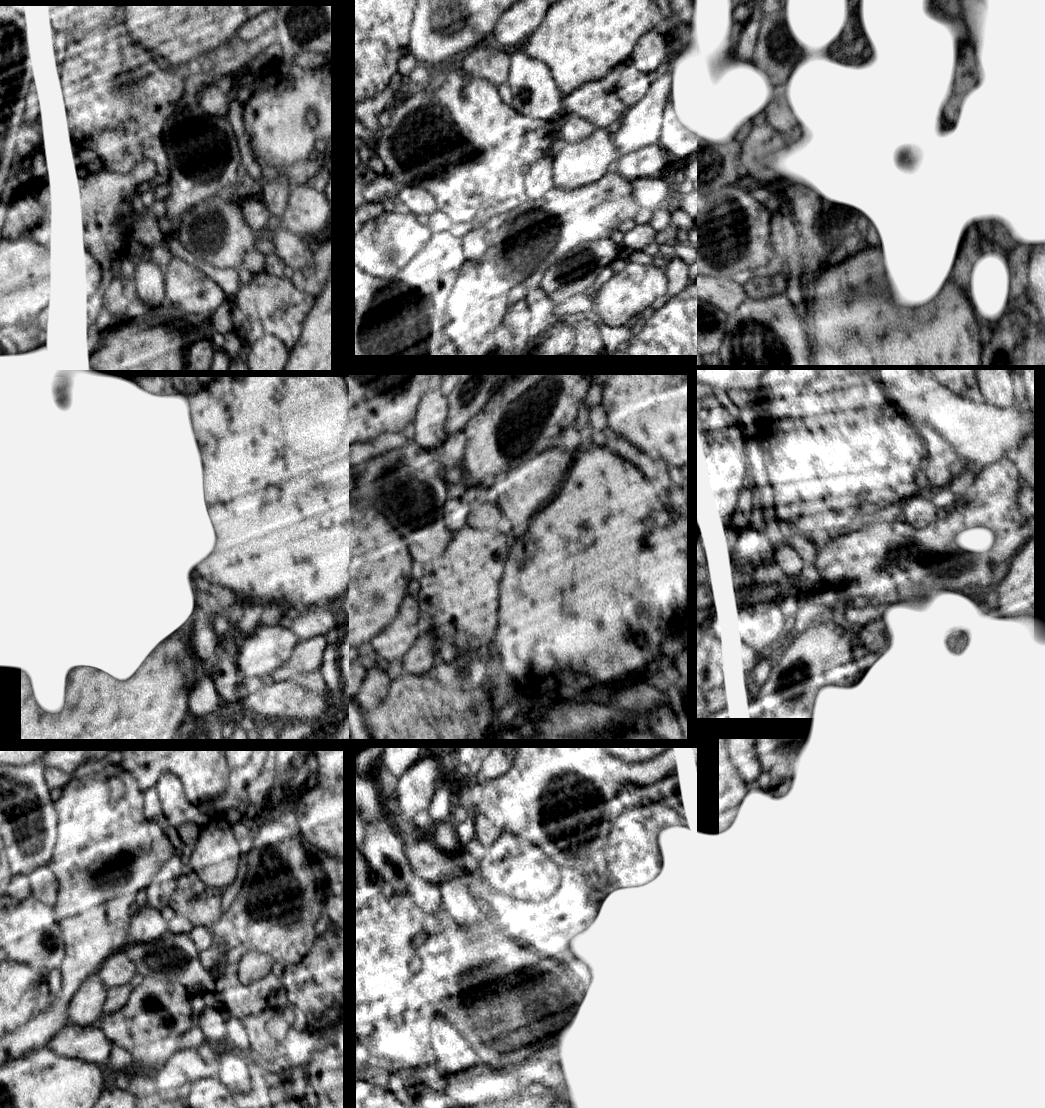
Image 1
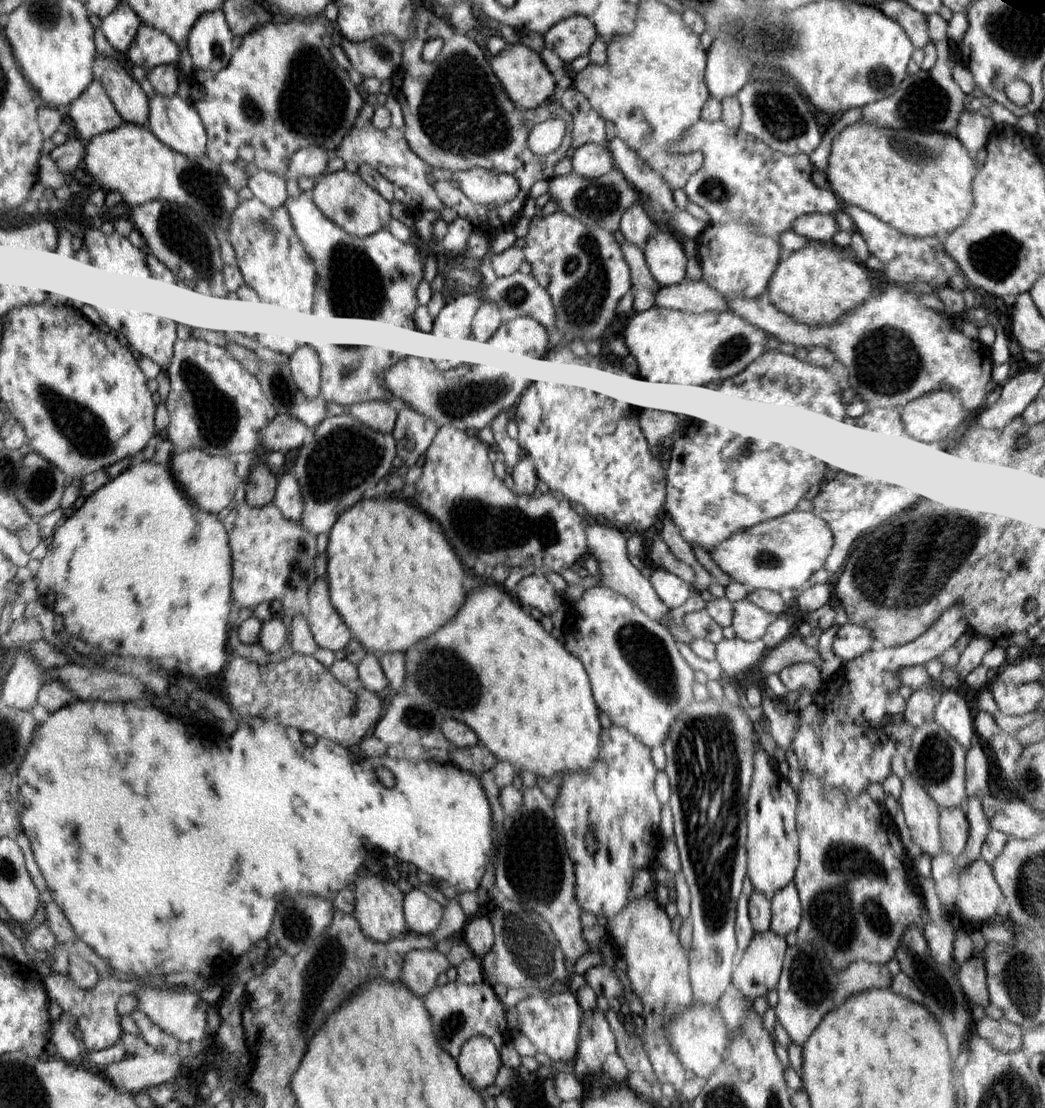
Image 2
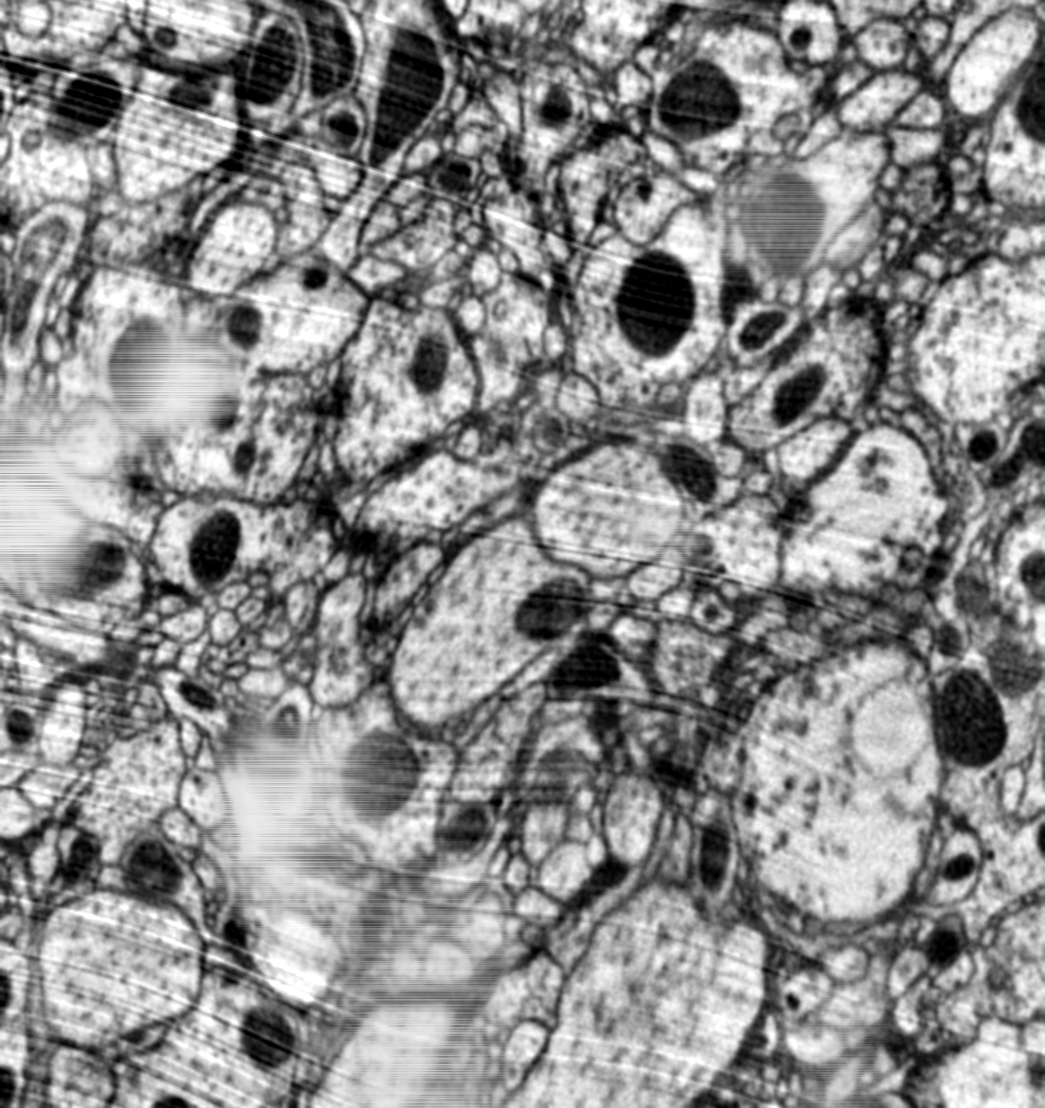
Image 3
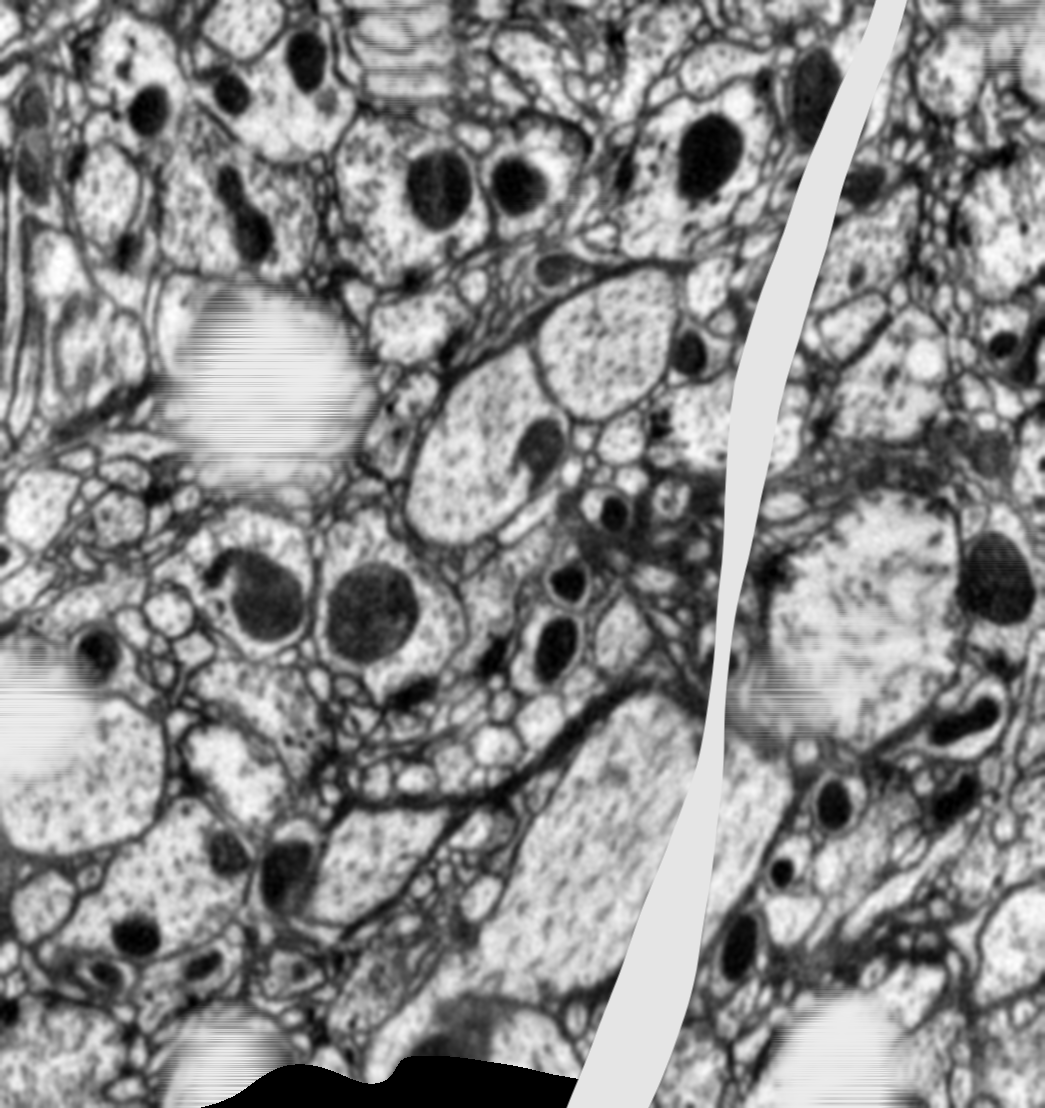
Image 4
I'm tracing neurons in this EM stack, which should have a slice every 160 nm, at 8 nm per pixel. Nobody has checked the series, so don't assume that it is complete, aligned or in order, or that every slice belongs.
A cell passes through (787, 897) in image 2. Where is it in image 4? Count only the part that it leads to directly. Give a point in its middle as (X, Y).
(130, 623)

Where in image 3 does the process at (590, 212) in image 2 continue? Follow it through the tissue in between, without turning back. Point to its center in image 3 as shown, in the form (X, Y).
(454, 179)

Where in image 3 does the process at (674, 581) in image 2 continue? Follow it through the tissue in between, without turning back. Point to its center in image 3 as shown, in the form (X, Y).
(302, 602)

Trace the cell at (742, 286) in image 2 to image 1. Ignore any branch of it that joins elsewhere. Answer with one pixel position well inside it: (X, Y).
(15, 998)

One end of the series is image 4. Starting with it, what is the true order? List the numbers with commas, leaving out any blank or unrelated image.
4, 3, 1, 2

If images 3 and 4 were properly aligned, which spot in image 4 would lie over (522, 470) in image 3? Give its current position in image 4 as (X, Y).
(525, 311)

